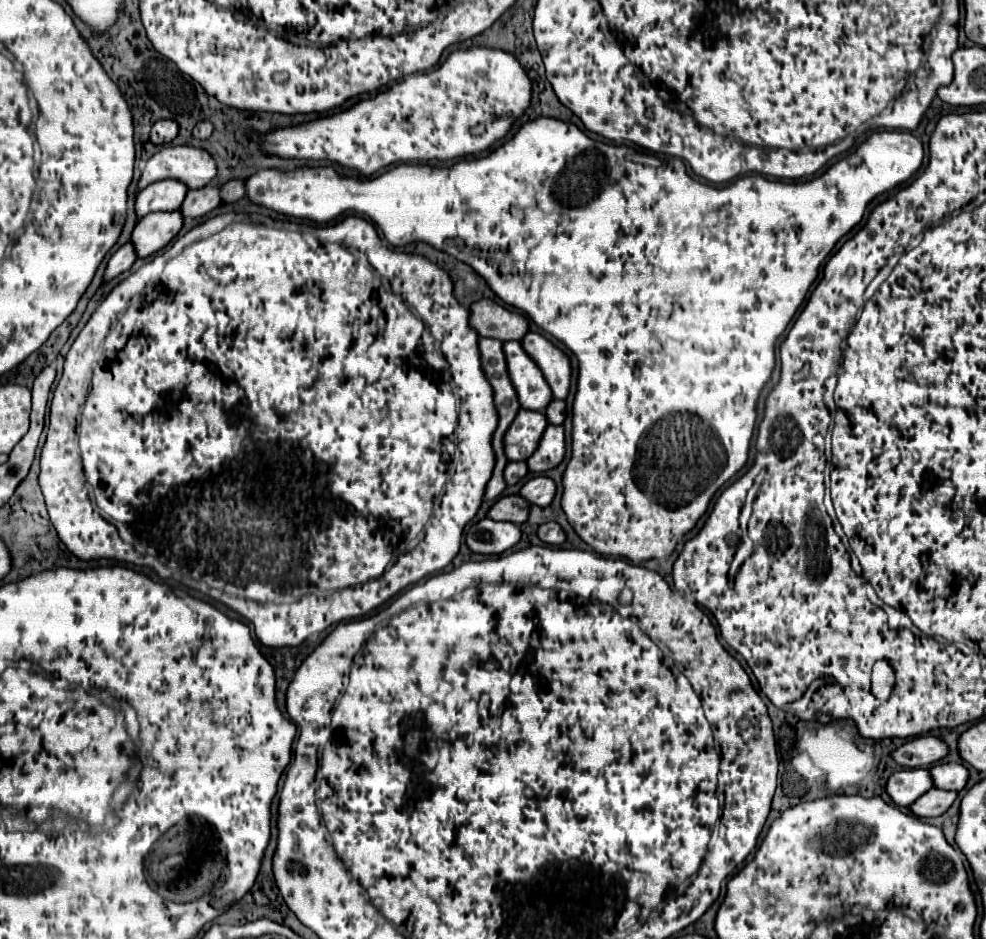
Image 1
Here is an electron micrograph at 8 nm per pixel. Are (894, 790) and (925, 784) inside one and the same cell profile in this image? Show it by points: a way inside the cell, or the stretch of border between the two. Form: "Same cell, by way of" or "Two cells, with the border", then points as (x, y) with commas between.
Same cell, by way of (908, 795)

